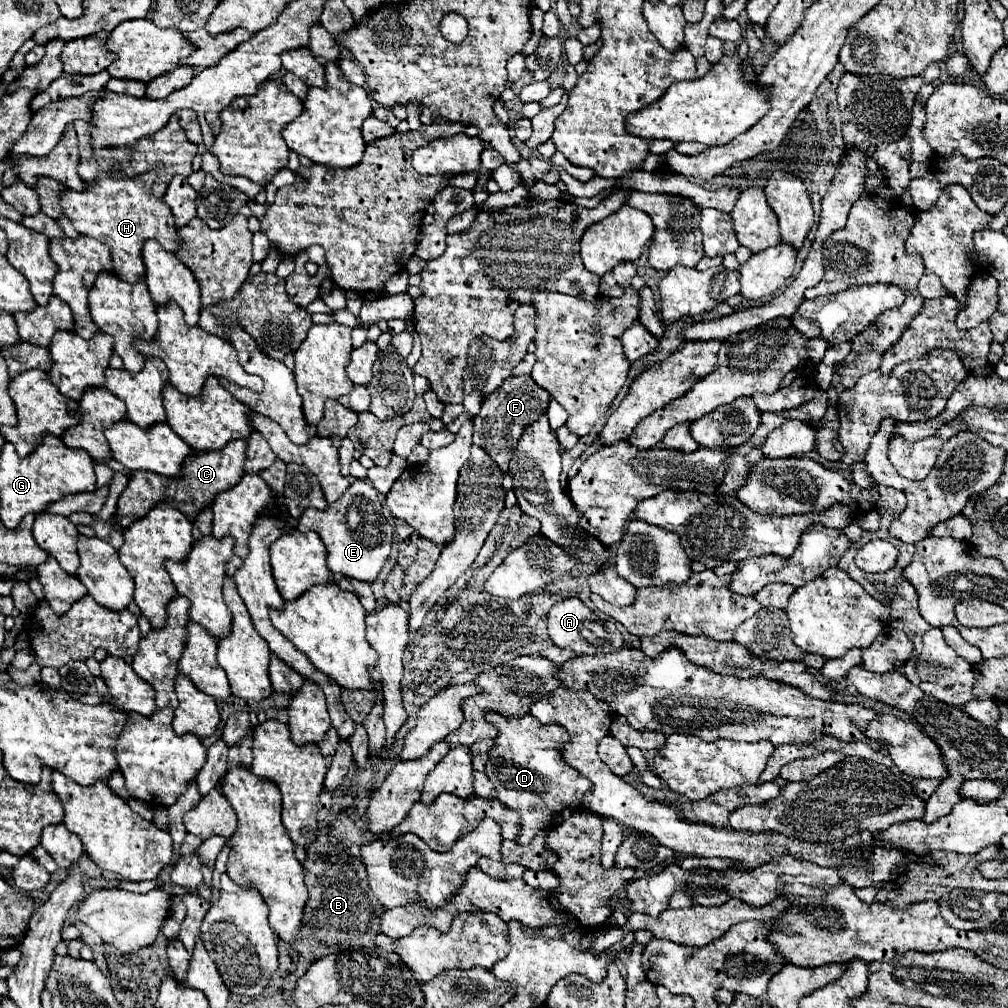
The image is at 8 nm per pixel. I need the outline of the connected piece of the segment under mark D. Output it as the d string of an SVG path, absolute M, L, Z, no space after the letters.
M487 713L485 717L499 731L495 739L497 747L489 753L485 773L493 781L499 801L523 815L523 831L517 841L529 843L537 835L535 831L567 819L581 805L581 797L591 789L591 783L563 761L561 751L571 737L561 725L545 725L531 713L521 719L505 719L503 715L493 713Z

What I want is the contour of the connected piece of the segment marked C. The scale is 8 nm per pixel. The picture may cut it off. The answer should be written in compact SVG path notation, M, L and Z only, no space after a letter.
M231 441L219 451L201 451L195 453L185 465L183 465L183 475L179 479L169 479L157 473L147 473L147 471L135 471L119 495L117 501L117 511L115 511L115 521L113 527L119 531L125 531L129 523L135 523L137 519L145 517L155 505L165 503L169 507L175 507L181 511L189 521L195 521L195 513L201 513L207 505L215 501L215 495L227 491L229 487L235 487L241 477L243 477L243 465L245 465L245 451L247 451L247 441Z

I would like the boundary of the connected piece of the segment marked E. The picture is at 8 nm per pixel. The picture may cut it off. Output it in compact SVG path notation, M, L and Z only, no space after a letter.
M353 481L345 495L325 511L305 511L299 519L301 533L315 531L327 547L327 563L333 573L349 579L373 583L391 555L393 527L383 517L383 505L377 489L367 481Z

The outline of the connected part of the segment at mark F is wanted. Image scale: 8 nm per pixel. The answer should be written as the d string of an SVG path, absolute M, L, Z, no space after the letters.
M529 375L505 379L505 385L501 385L501 391L497 391L497 395L489 395L489 399L485 399L485 403L481 405L481 415L473 419L473 425L475 425L473 443L485 449L485 453L491 455L491 459L499 465L499 469L507 473L509 459L515 453L523 431L547 411L549 401L551 401L549 393L537 387L537 383L533 383Z

